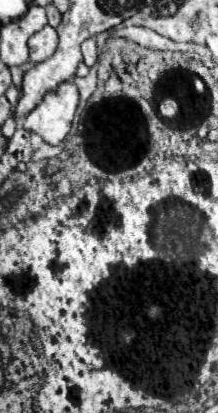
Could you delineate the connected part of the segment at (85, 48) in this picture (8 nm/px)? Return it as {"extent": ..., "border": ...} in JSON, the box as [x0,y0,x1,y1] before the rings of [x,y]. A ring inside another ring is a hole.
{"extent":[81,38,97,66],"border":[[[87,38],[81,44],[81,52],[83,52],[83,62],[87,66],[93,66],[97,62],[97,46],[95,46],[95,40],[93,38]]]}

